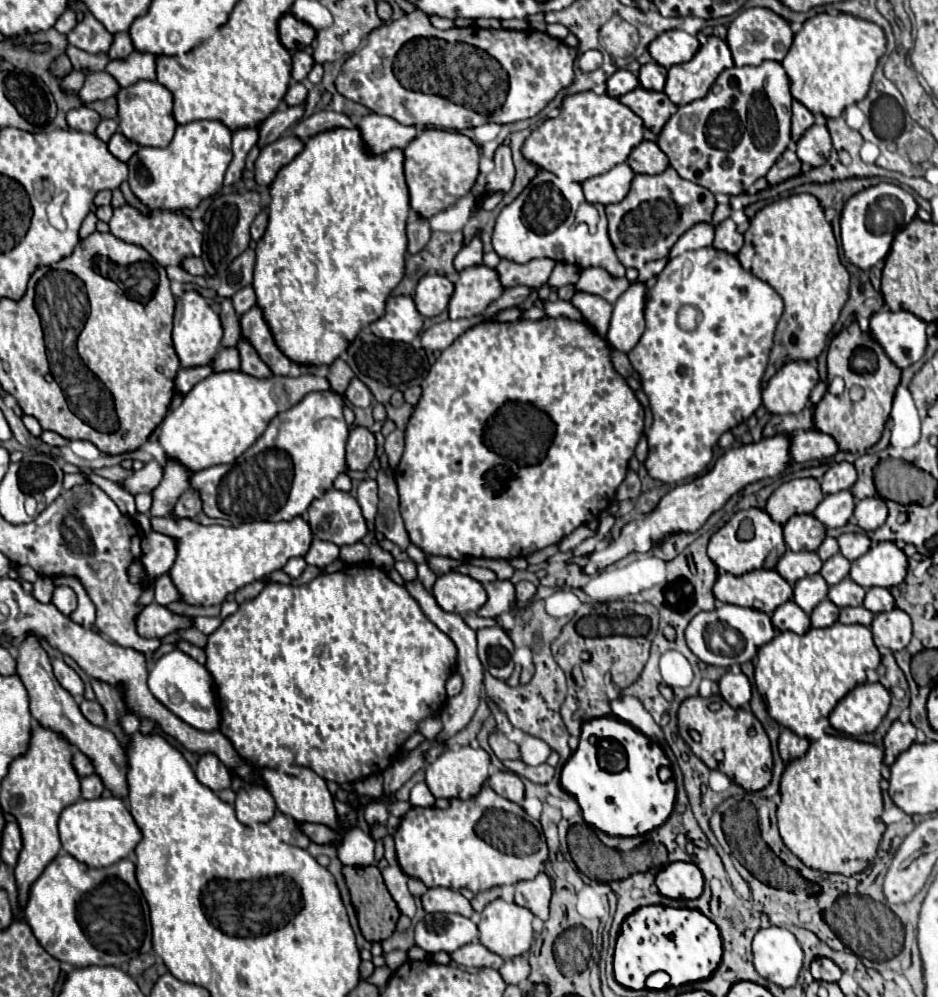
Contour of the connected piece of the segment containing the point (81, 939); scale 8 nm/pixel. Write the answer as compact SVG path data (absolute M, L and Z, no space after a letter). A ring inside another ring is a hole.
M67 853L55 857L35 885L31 885L25 917L41 947L73 967L123 967L133 957L151 953L153 949L149 907L137 885L135 865L129 859L103 869L91 869Z

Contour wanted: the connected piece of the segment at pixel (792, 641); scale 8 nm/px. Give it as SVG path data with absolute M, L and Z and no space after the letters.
M835 623L833 627L825 629L809 629L805 635L797 635L793 631L783 631L777 637L773 637L761 651L757 653L755 661L755 685L757 691L763 695L765 705L769 715L783 727L791 729L793 733L801 737L813 737L813 725L821 719L827 717L833 707L857 685L867 681L867 671L873 669L877 671L881 665L881 653L877 651L871 629L863 625L843 625Z

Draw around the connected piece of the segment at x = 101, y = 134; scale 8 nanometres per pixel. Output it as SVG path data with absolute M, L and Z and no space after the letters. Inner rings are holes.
M103 119L95 131L95 135L103 141L109 141L109 135L113 135L117 131L117 121L115 119Z

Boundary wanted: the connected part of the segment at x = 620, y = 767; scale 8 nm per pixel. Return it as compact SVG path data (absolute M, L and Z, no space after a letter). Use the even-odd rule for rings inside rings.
M583 723L579 747L563 765L563 771L569 773L565 773L565 779L561 777L561 787L577 799L583 811L583 819L589 825L605 831L607 835L635 837L657 829L671 815L675 803L675 783L673 781L663 783L659 779L659 767L669 767L669 759L665 757L663 749L649 737L645 737L641 731L625 723L621 727L627 729L623 733L635 733L635 753L631 755L631 759L627 755L625 763L607 761L607 765L601 767L599 745L603 741L609 741L609 737L601 735L599 741L597 739L591 741L591 723Z

